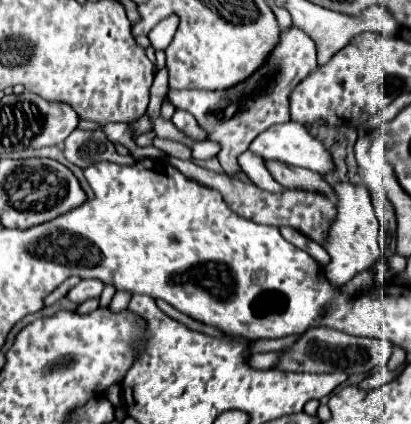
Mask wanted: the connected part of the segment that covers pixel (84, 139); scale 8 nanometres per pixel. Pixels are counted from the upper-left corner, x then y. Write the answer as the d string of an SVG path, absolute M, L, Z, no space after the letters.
M76 130L66 138L64 148L66 158L80 166L88 168L90 164L96 164L98 160L110 160L118 164L132 164L132 156L120 156L114 150L114 144L106 138L102 130Z

